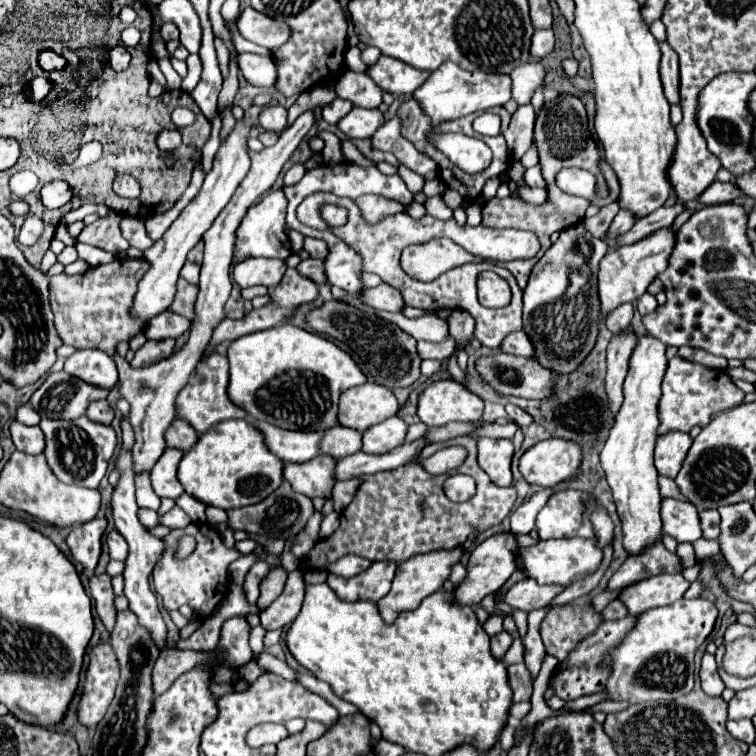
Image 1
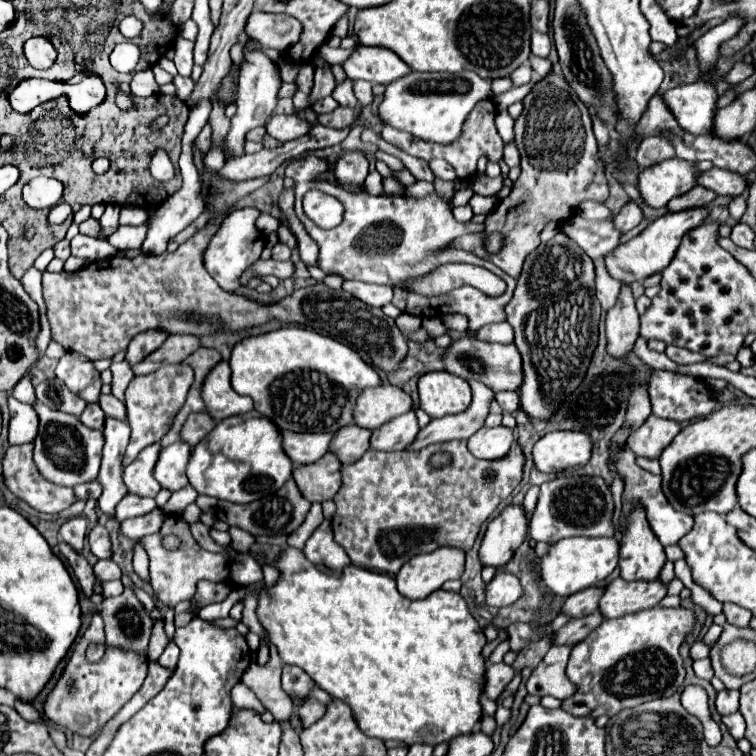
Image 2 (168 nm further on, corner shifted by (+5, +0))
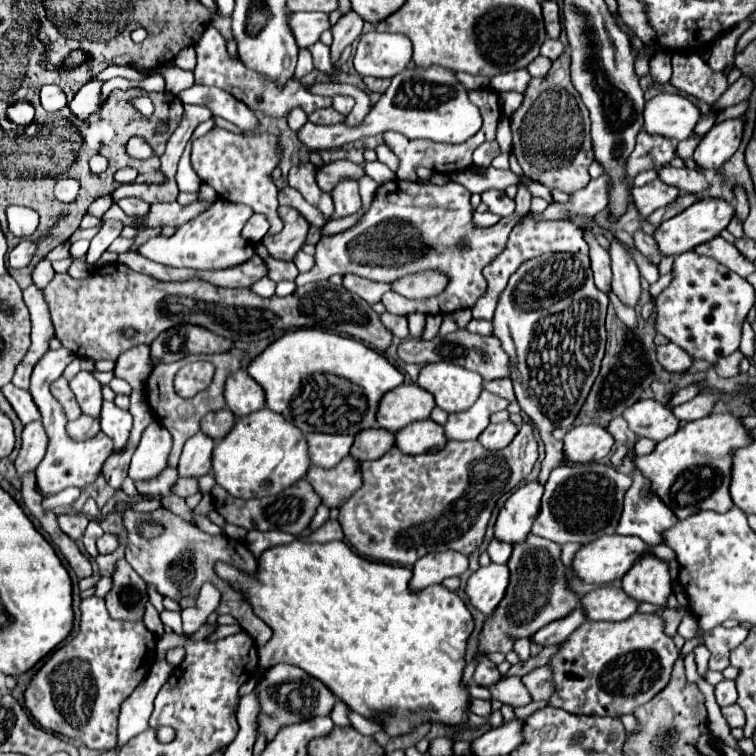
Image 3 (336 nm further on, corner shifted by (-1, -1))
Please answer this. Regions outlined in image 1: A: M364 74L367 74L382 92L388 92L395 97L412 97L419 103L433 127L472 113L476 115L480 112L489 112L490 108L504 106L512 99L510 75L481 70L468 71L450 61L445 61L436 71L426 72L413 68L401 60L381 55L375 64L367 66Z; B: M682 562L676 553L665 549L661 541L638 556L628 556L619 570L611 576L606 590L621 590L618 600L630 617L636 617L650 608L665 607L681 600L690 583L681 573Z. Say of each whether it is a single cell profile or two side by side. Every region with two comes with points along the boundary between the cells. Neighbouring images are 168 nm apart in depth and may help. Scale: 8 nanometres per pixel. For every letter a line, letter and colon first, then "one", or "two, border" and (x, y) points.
A: two, border (430, 72), (421, 84), (412, 96)
B: two, border (680, 573), (666, 572), (651, 575), (631, 583), (621, 590)

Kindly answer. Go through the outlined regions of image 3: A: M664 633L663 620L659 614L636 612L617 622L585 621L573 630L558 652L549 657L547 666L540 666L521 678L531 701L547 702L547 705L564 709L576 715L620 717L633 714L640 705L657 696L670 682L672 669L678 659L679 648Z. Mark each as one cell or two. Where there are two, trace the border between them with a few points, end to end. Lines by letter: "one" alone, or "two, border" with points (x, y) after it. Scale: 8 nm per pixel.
A: two, border (547, 665), (550, 669), (550, 683), (554, 689), (547, 701)

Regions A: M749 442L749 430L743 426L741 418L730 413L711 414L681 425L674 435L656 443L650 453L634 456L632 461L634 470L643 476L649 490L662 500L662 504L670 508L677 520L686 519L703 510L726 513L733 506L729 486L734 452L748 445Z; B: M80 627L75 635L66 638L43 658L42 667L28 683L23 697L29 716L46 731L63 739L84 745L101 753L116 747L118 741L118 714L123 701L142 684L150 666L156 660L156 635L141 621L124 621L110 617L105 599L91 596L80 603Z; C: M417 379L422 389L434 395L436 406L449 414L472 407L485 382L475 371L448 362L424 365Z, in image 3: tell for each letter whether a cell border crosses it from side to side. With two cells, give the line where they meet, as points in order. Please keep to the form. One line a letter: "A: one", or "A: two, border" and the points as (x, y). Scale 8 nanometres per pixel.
A: one
B: one
C: one

